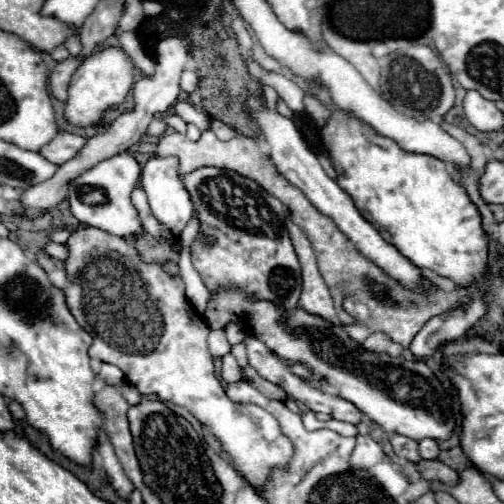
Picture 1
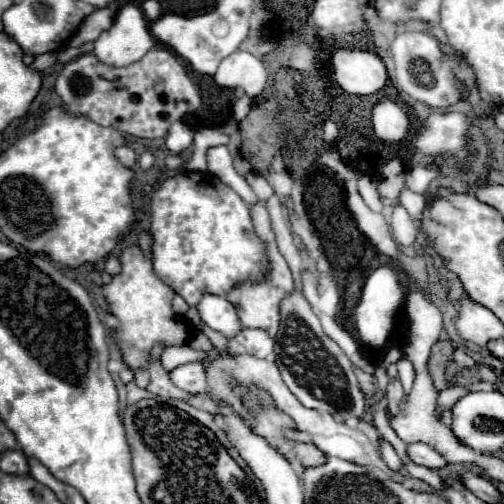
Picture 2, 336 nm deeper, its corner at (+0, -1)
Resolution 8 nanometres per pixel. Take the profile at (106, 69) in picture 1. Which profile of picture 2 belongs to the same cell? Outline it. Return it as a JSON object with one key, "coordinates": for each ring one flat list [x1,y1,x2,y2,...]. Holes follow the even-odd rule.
{"coordinates":[[129,3,117,11,111,29,103,31,95,41,95,55,101,63,125,67,139,61,153,45,149,21,141,7]]}

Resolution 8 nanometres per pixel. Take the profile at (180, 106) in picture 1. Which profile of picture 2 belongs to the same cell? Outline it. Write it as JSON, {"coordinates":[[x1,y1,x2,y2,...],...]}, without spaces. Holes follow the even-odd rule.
{"coordinates":[[213,147,207,151,207,163,209,163,209,171,219,177,223,183,227,183,229,187,233,187,247,205,255,205,259,199,255,197,255,193,251,191,251,187,247,185,247,181,235,171,233,167,233,155,229,153,227,147]]}

